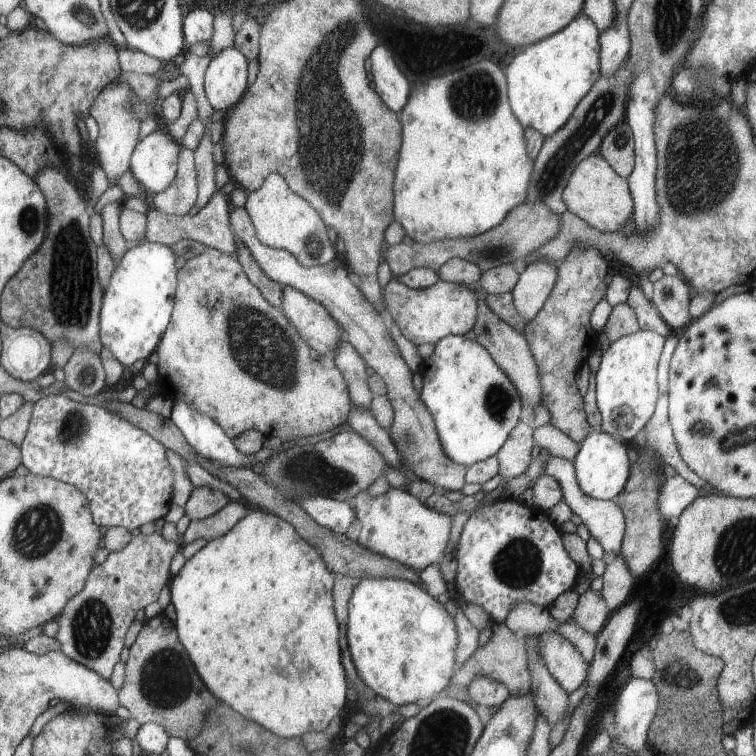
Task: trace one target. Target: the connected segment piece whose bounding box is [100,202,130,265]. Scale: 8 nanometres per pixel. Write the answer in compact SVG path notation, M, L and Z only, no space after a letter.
M118 202L106 205L100 213L103 218L103 244L110 251L116 265L130 247L121 233L120 212L121 203Z

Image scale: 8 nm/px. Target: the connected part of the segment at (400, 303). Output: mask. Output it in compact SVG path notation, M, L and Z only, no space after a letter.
M392 277L383 299L386 310L394 317L402 334L417 346L422 343L436 344L448 335L464 335L477 322L478 303L482 296L478 287L451 283L441 278L432 287L411 289Z

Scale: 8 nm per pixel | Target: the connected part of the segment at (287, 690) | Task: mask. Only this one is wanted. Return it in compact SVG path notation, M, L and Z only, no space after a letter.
M250 508L249 514L236 524L232 531L217 539L208 541L200 551L186 561L186 564L170 581L171 603L175 608L174 623L177 627L181 643L185 645L189 657L196 665L198 674L205 685L222 704L231 706L242 716L261 724L265 729L284 738L301 737L307 732L329 732L330 720L342 710L348 698L346 690L346 674L342 668L339 624L336 622L333 586L334 573L325 563L321 553L309 541L305 541L294 525L260 508Z

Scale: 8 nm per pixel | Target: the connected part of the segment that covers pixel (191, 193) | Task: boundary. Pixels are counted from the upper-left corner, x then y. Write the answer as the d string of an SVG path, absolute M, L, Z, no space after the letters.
M182 147L177 176L165 191L154 196L154 206L164 214L183 217L195 205L198 193L194 151Z

